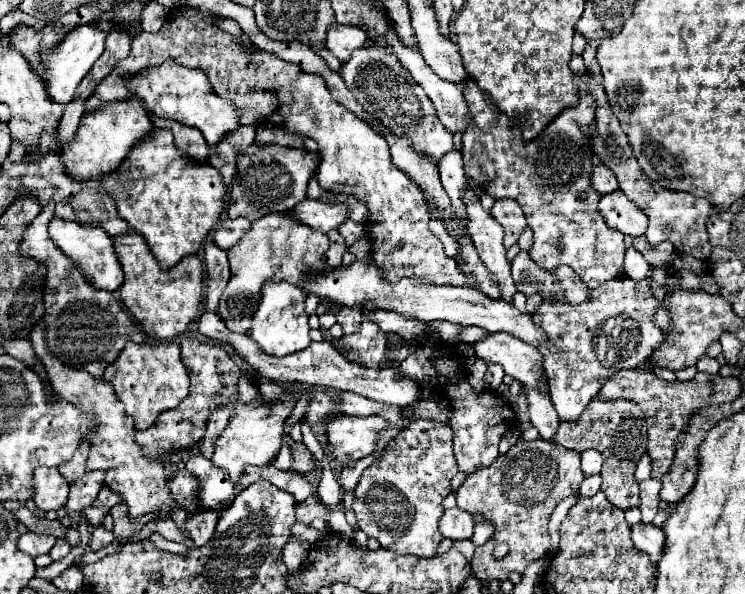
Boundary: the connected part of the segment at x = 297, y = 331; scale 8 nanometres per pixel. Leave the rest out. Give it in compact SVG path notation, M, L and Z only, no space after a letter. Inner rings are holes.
M267 280L259 292L259 304L251 318L251 328L247 336L261 348L261 352L271 356L287 356L299 350L305 350L311 344L309 338L309 316L305 314L305 298L299 286L293 286L285 280Z

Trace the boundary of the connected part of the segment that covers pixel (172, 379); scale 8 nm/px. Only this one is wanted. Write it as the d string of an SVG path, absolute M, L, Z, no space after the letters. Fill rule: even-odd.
M127 342L119 358L105 368L103 380L113 384L117 398L125 404L125 414L135 420L137 430L147 430L149 426L153 426L163 410L175 408L189 394L189 372L181 360L177 342Z

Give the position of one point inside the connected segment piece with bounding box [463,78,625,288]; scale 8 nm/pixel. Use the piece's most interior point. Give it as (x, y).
(549, 176)

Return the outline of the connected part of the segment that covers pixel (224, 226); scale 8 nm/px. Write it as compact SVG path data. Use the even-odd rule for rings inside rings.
M235 218L235 220L223 220L221 226L215 230L213 240L217 242L217 246L221 246L223 250L229 250L231 246L235 246L235 242L239 242L239 238L243 236L245 230L249 230L251 222L247 218Z

